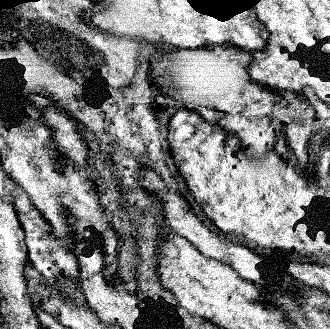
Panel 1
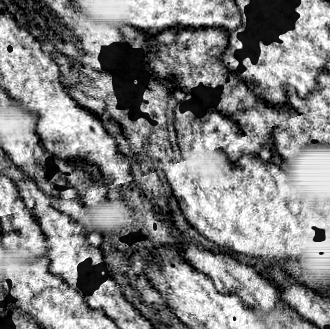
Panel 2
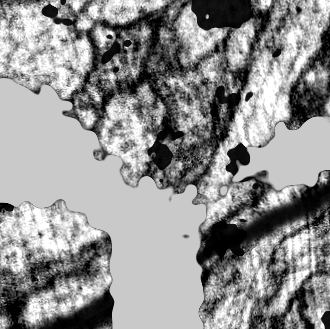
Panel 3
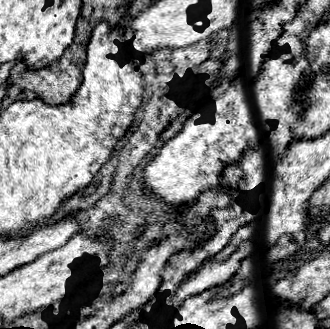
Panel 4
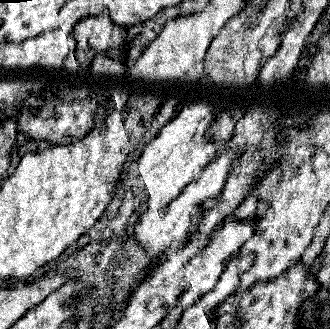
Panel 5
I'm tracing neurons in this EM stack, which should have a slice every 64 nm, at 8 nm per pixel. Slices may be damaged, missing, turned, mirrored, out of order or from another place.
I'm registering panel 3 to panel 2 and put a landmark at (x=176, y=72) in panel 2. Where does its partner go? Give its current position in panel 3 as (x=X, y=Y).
(x=153, y=60)

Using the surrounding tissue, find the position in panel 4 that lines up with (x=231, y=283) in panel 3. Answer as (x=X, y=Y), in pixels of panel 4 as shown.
(x=223, y=273)

